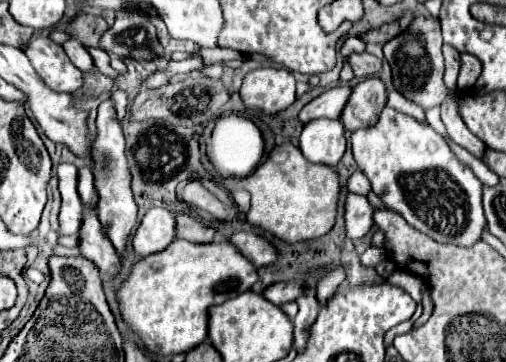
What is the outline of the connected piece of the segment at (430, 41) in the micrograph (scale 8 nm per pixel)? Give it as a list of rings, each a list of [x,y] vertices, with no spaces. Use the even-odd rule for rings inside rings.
[[[418,16],[414,18],[412,26],[408,26],[400,36],[396,36],[384,46],[384,58],[392,66],[394,90],[398,90],[404,98],[416,102],[424,112],[434,106],[440,106],[444,94],[448,92],[448,88],[442,82],[442,74],[444,74],[444,58],[440,52],[442,44],[444,42],[442,42],[438,18]]]

